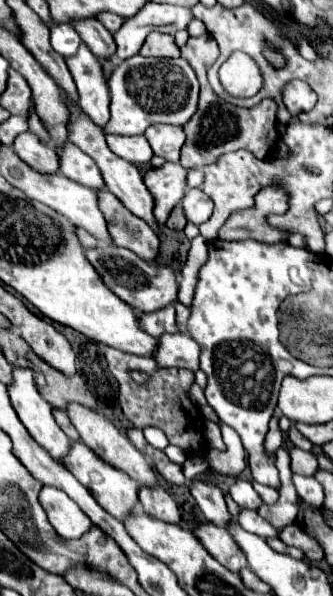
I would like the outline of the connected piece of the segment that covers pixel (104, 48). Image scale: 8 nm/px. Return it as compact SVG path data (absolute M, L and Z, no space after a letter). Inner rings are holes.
M76 19L72 27L78 31L82 41L88 45L88 49L98 57L108 57L114 53L116 43L110 35L110 31L98 21L98 19Z

